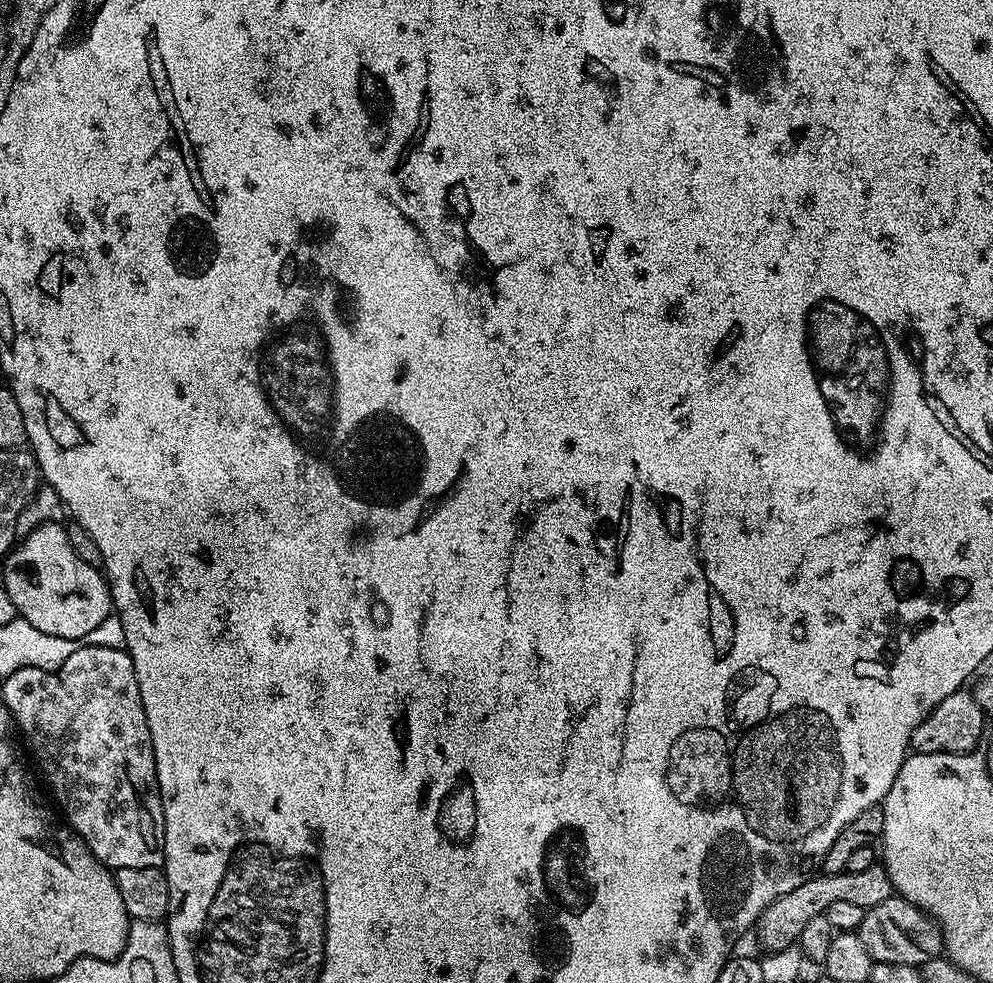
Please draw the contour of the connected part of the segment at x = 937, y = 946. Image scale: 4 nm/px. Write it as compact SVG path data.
M895 894L865 911L858 934L862 938L862 946L866 946L876 962L922 966L944 952L944 934L939 923L918 906Z

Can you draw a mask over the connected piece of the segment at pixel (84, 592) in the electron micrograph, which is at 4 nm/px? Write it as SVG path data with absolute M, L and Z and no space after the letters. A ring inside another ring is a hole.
M63 523L38 525L19 544L3 561L2 576L6 594L10 594L14 601L19 619L30 622L30 626L42 630L42 634L78 639L90 634L106 617L113 615L112 592L103 571L86 566L86 562L74 554L68 529Z

